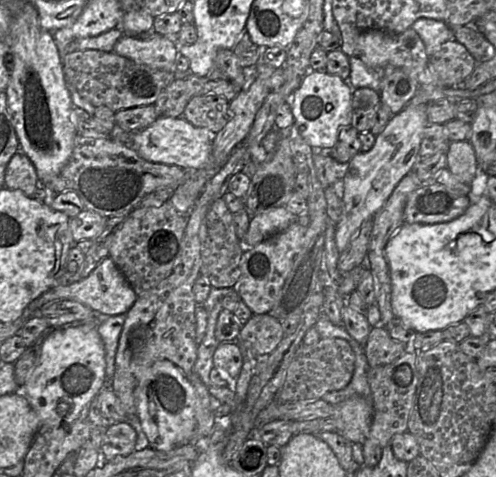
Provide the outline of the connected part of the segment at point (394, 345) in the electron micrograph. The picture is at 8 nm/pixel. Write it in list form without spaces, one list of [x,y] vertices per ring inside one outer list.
[[[375,326],[370,331],[364,350],[369,366],[378,367],[394,362],[406,352],[406,347],[393,339],[385,327]]]

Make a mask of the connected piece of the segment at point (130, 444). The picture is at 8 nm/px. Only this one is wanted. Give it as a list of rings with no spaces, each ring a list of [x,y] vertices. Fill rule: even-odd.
[[[128,422],[112,424],[106,431],[102,444],[102,452],[107,461],[117,456],[128,456],[133,453],[136,445],[137,433]]]

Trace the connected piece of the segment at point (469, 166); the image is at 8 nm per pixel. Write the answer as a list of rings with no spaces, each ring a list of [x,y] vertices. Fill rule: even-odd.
[[[469,141],[450,143],[447,168],[458,180],[471,184],[477,174],[478,164],[474,148]]]

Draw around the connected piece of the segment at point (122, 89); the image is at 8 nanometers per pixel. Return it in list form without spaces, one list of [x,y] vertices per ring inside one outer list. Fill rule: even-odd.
[[[100,50],[73,51],[63,59],[63,68],[66,82],[74,85],[78,93],[89,101],[94,107],[106,106],[117,112],[121,109],[145,106],[153,104],[160,94],[172,82],[174,82],[174,71],[163,71],[153,69],[147,65],[137,63],[131,59],[117,55],[114,52]]]

